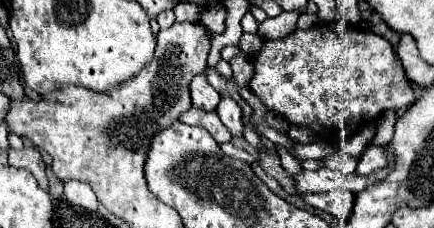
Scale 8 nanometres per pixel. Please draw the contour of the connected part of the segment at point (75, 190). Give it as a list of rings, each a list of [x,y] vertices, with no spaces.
[[[68,181],[64,185],[64,197],[70,203],[82,205],[82,209],[86,209],[86,211],[94,211],[98,207],[98,199],[96,199],[90,183],[84,183],[84,181]]]

